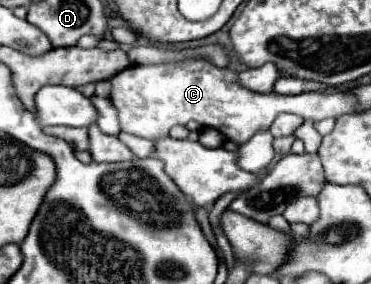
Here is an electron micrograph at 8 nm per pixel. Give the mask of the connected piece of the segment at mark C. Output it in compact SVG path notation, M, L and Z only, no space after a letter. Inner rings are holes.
M186 60L178 64L150 64L150 66L128 66L120 74L116 74L112 80L112 94L110 100L114 108L118 110L120 130L130 132L140 138L156 140L160 136L166 136L168 130L176 124L186 126L190 120L196 120L204 128L216 128L222 132L228 140L234 144L246 144L256 132L268 130L268 126L276 120L278 114L290 112L298 114L304 120L324 120L324 118L338 118L344 114L354 114L354 96L350 96L350 90L346 92L306 92L298 96L280 96L276 92L268 94L256 94L248 92L236 82L236 72L226 68L216 68L208 60Z

